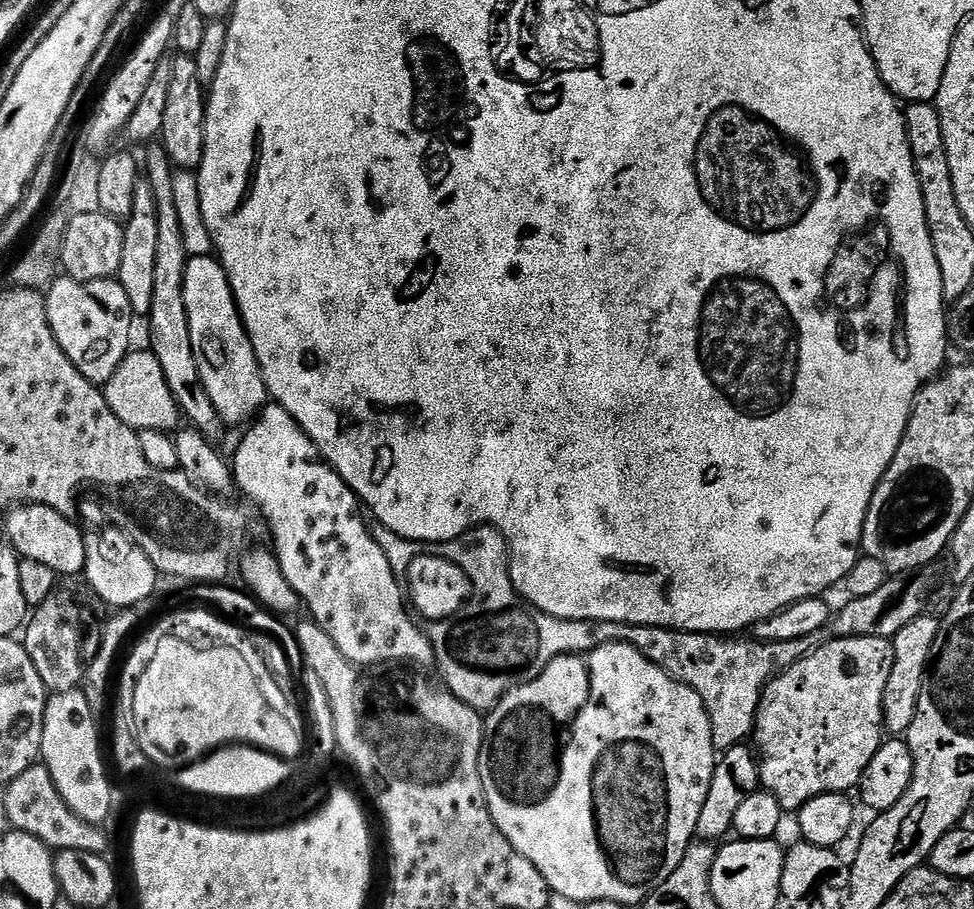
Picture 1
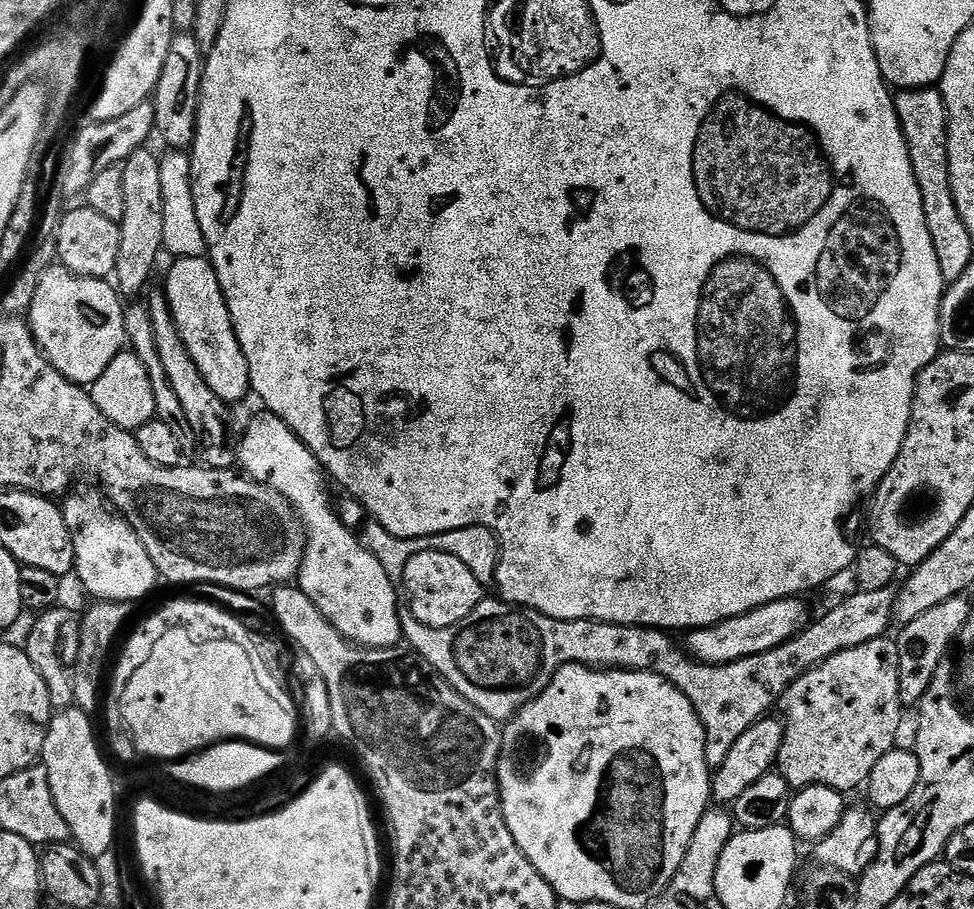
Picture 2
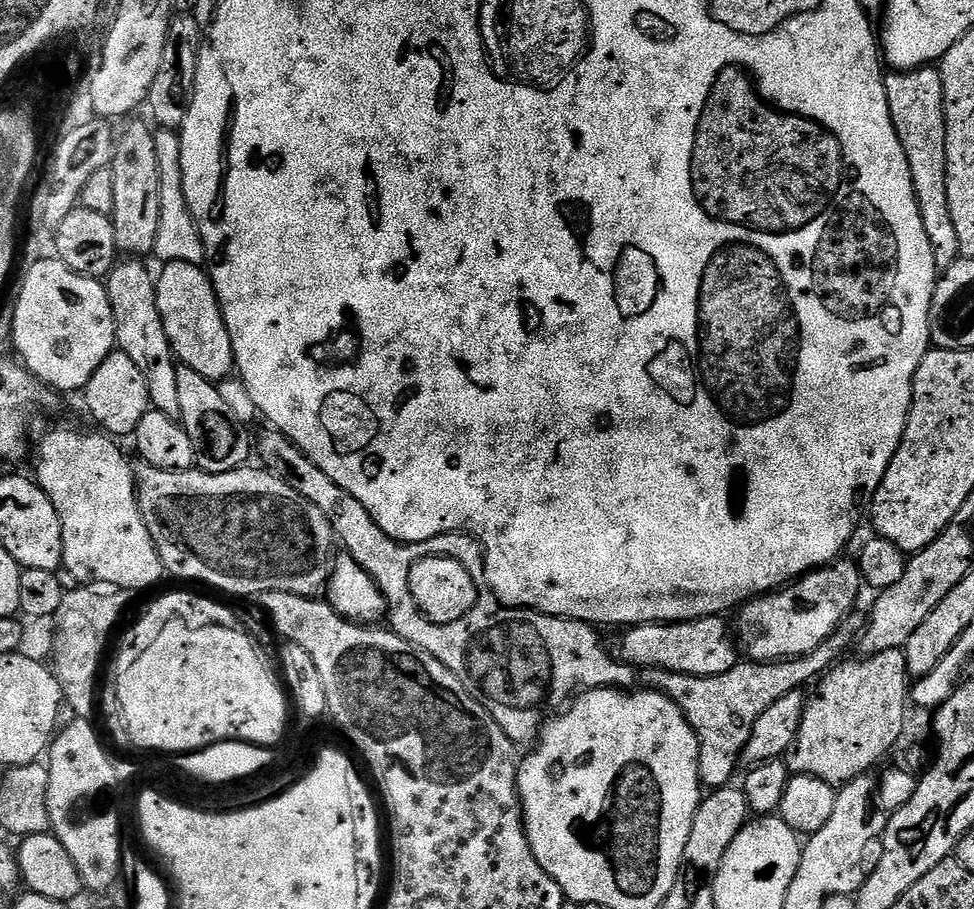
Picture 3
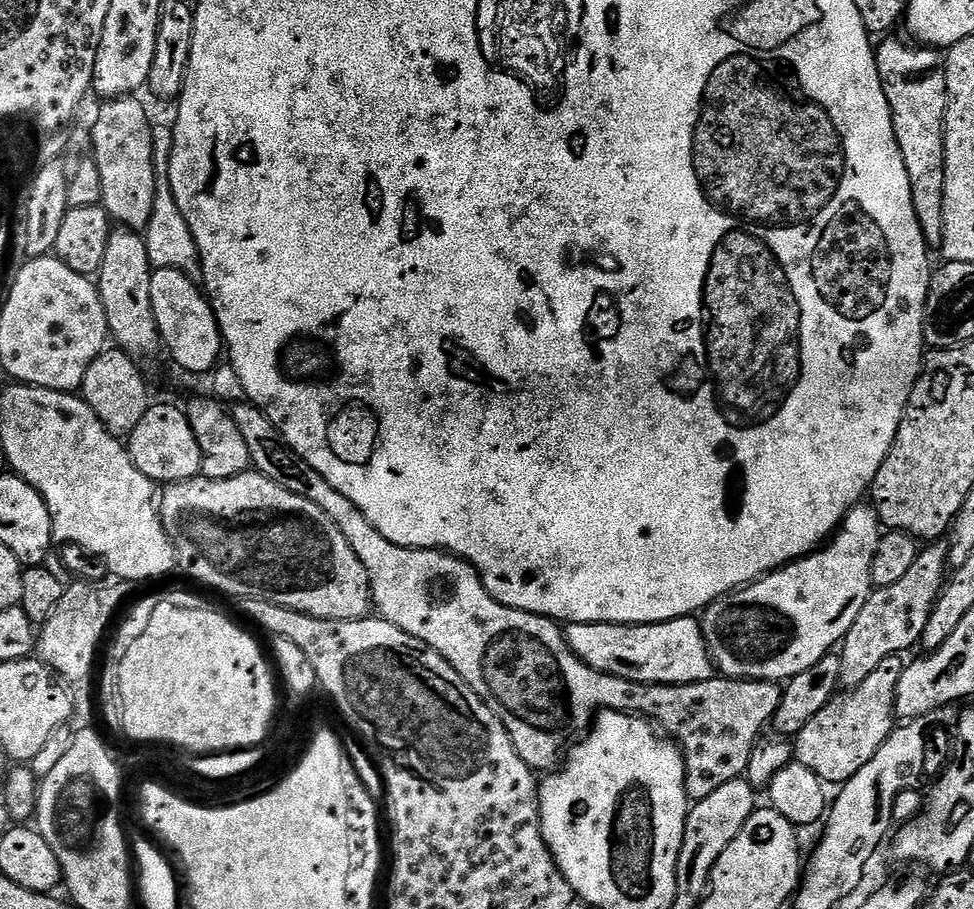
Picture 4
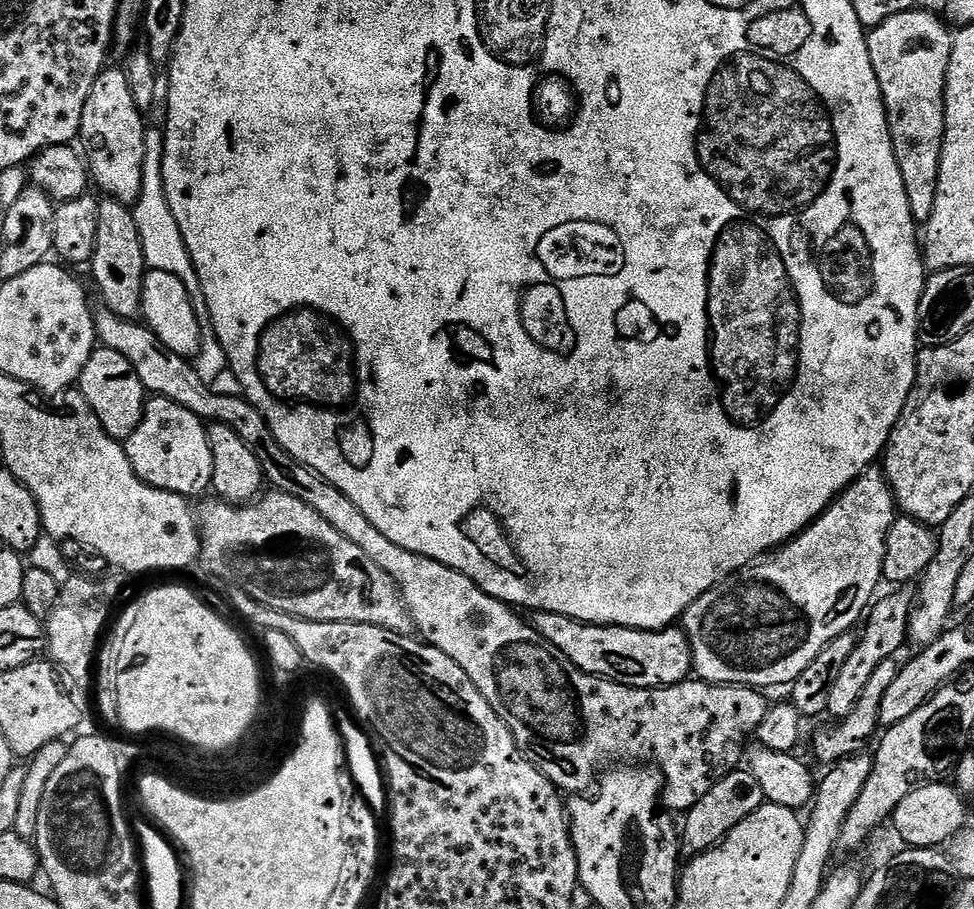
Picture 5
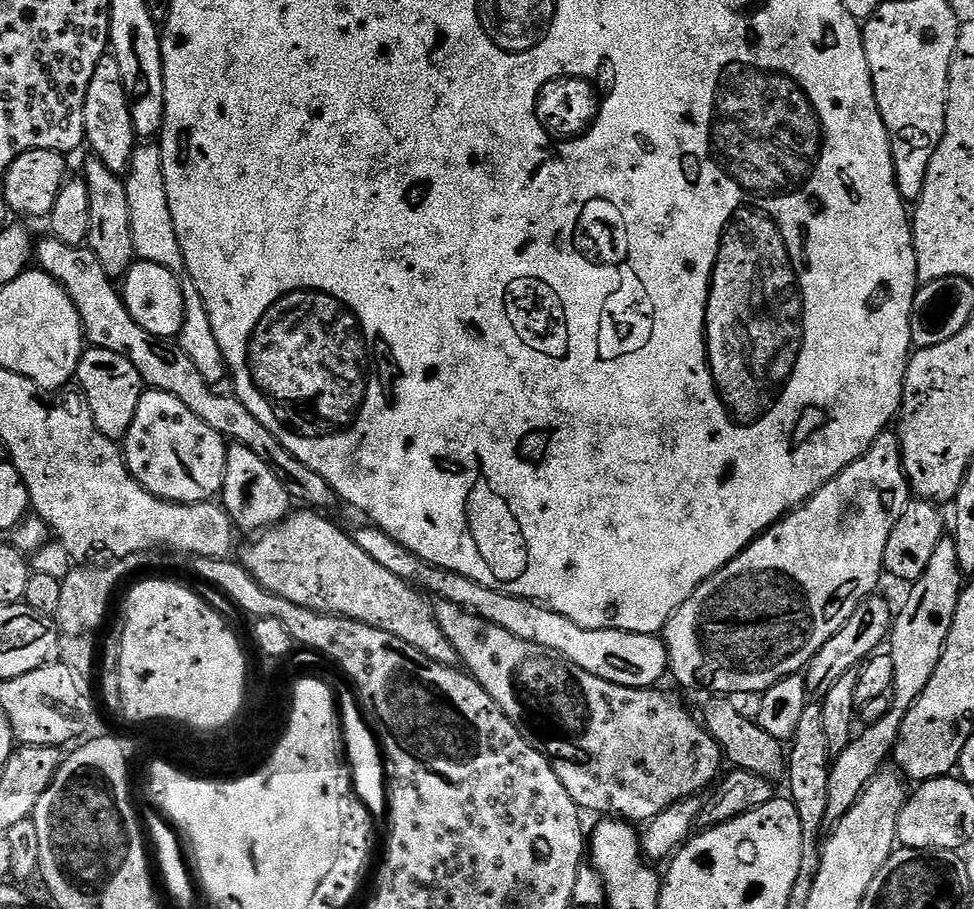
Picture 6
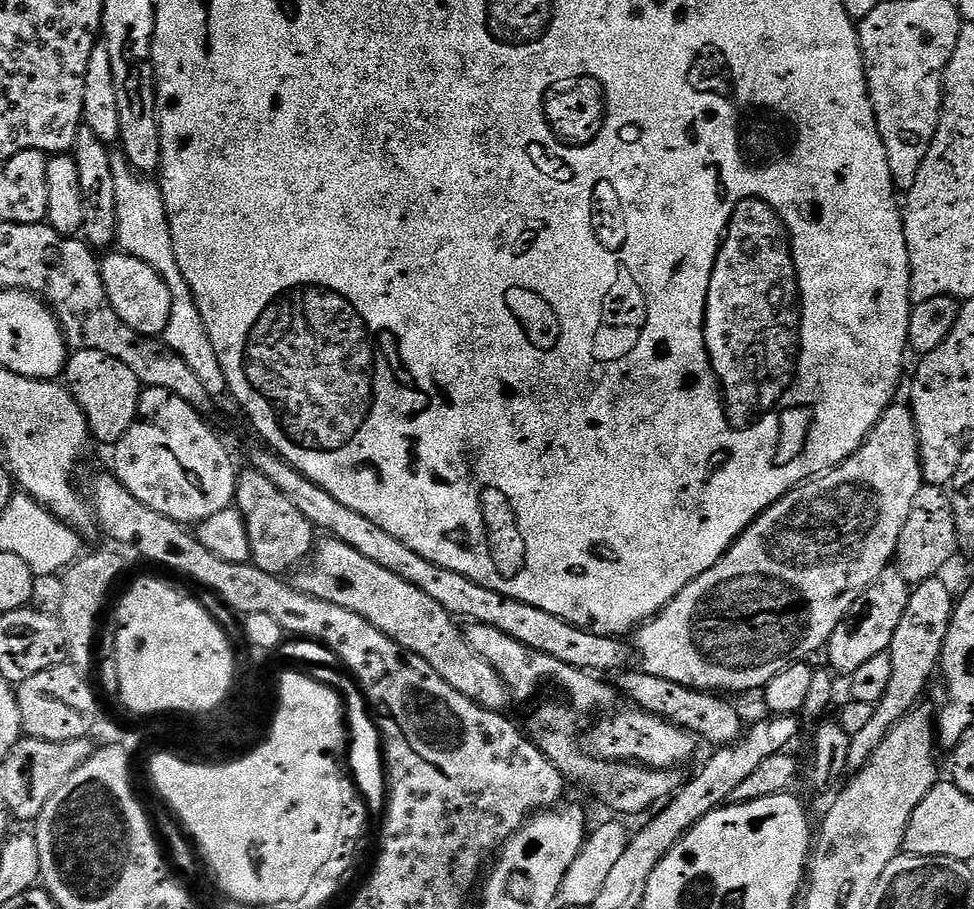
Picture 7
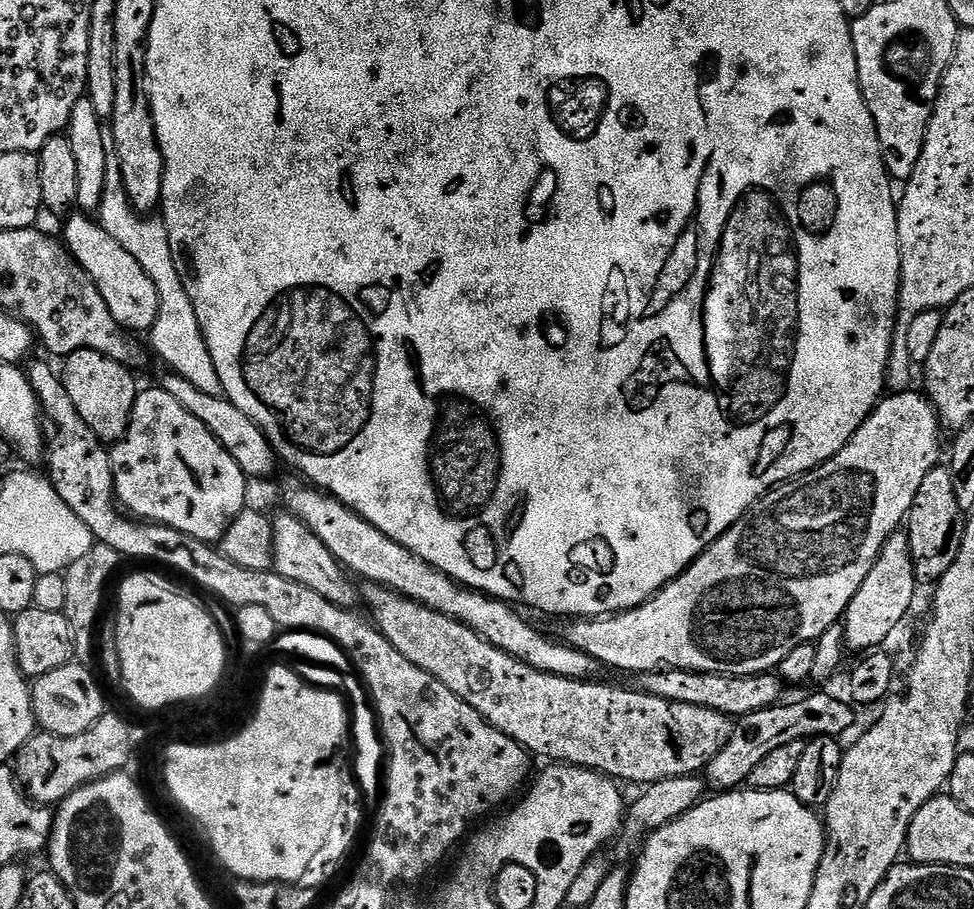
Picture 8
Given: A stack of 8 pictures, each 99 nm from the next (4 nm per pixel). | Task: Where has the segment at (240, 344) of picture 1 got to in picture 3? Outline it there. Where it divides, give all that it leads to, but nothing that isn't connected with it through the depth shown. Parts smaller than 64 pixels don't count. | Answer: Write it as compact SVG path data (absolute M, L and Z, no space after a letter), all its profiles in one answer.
M170 262L161 269L156 280L156 301L162 314L162 326L166 326L166 338L177 361L185 368L198 370L202 378L213 382L221 382L233 375L236 366L234 350L207 271L190 262Z

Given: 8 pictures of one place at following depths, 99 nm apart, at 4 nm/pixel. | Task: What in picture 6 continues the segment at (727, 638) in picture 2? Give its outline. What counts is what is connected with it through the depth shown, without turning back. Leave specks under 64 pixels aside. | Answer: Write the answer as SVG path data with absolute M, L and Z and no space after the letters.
M367 527L353 531L351 538L355 544L362 546L362 550L366 550L366 554L370 554L370 558L374 558L374 562L378 562L378 566L390 570L390 574L407 580L413 586L423 586L433 597L440 596L436 598L443 603L462 606L466 611L478 614L478 618L486 618L486 622L494 622L494 626L510 630L510 634L514 634L514 638L522 638L522 642L546 646L546 650L554 650L570 662L582 666L582 670L598 678L606 678L606 682L614 682L618 686L656 688L659 680L669 675L668 647L659 635L623 632L613 628L583 628L570 622L570 618L534 600L526 600L522 596L507 596L505 592L490 590L490 586L474 582L474 578L466 578L462 574L454 574L445 568L428 564L410 550L406 550L406 546L394 542L394 538L390 538L390 534L386 534L381 528Z

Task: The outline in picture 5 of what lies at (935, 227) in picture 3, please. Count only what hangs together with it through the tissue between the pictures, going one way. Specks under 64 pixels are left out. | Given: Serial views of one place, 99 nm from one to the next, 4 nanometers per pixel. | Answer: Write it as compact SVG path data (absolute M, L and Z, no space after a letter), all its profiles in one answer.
M920 11L886 18L886 22L867 33L867 38L870 66L874 66L874 74L878 74L890 138L898 170L902 170L902 182L906 186L906 202L910 202L910 214L917 225L923 226L930 214L934 214L934 198L938 194L938 174L946 130L944 91L954 32L934 13Z

